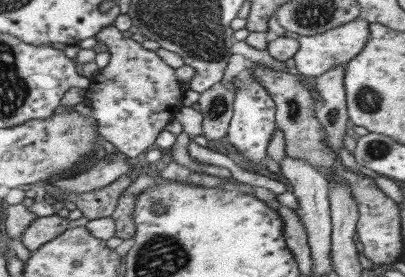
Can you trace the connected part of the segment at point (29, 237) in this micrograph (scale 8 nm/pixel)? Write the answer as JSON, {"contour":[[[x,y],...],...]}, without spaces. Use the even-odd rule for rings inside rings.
{"contour":[[[55,212],[50,216],[35,217],[30,225],[21,233],[20,240],[29,251],[37,250],[44,242],[61,234],[67,226],[68,220]]]}

